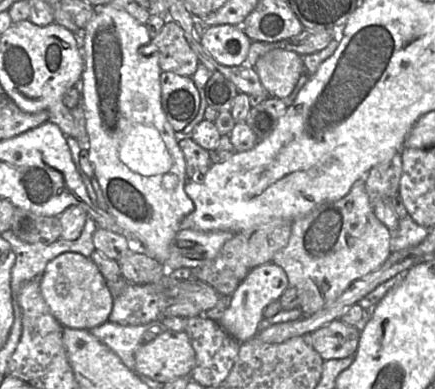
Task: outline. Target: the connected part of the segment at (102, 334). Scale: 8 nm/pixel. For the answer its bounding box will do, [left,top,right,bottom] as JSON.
[88,320,166,373]

